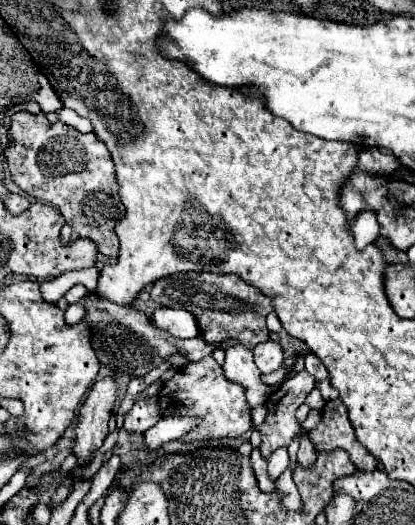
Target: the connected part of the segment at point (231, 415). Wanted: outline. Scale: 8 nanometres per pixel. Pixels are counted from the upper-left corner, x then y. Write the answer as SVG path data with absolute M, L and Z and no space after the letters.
M212 355L199 362L187 364L169 380L169 384L163 384L163 388L159 390L159 406L161 416L179 414L179 416L193 416L199 420L199 424L181 438L183 442L239 438L251 428L245 390L223 376L222 368L219 368Z

